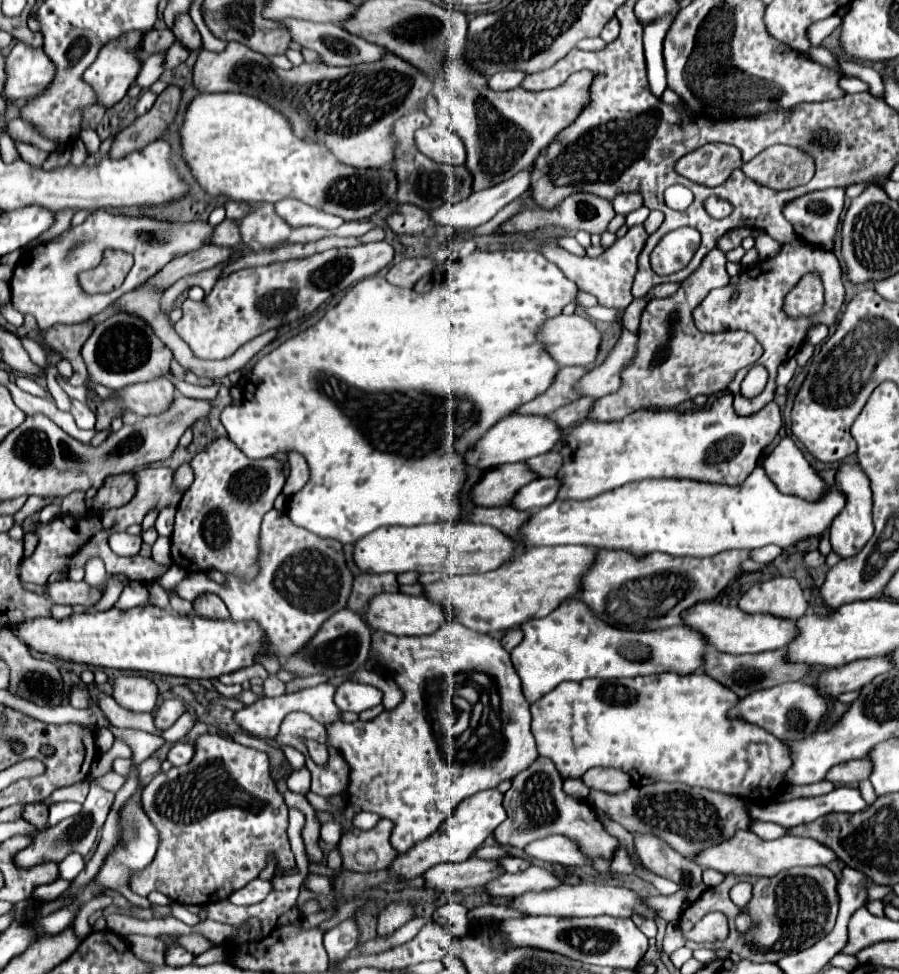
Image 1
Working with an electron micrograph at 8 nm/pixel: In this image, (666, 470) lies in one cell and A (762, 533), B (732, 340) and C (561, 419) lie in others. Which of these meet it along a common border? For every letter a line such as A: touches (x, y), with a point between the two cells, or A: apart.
A: touches (659, 478)
B: touches (630, 413)
C: touches (577, 424)

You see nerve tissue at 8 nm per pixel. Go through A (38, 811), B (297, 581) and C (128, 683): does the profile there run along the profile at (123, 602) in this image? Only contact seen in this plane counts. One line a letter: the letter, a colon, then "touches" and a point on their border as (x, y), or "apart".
A: apart
B: touches (147, 592)
C: apart

